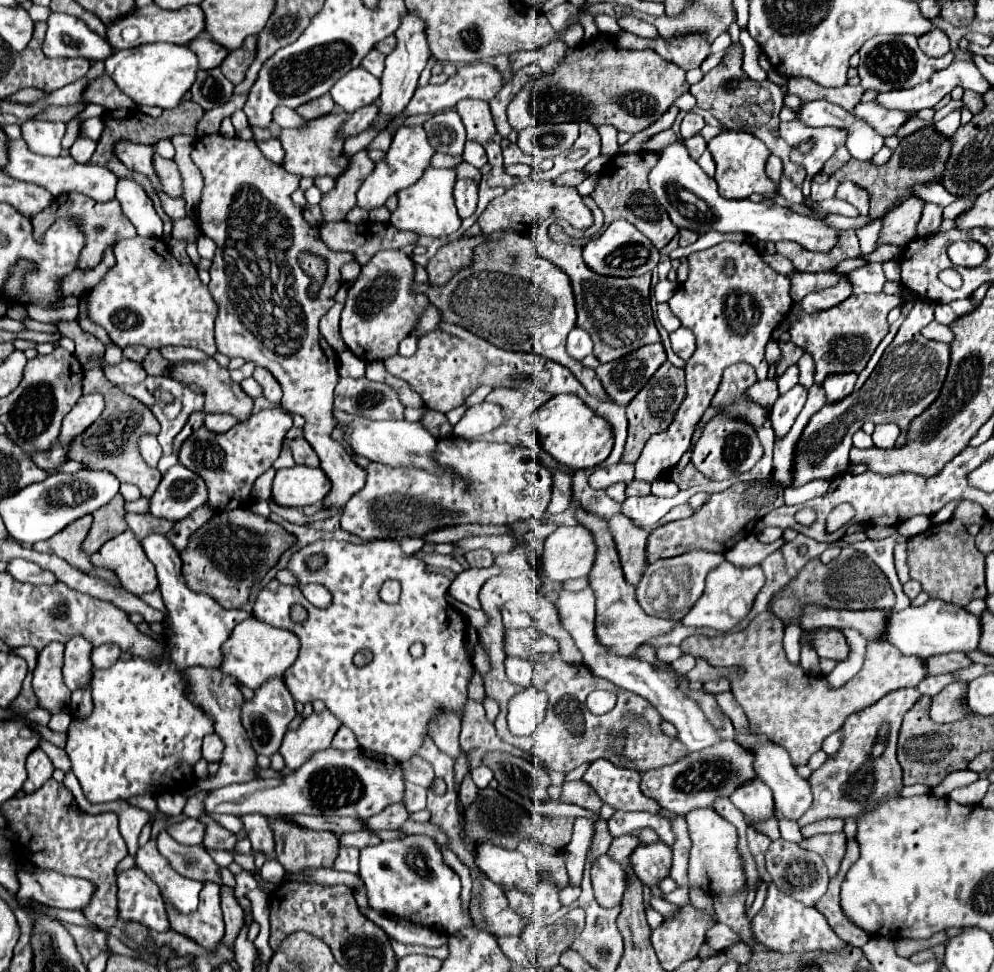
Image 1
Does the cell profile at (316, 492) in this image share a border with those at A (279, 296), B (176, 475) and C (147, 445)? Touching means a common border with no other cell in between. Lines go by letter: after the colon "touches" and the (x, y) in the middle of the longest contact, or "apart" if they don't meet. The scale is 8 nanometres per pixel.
A: touches (328, 480)
B: apart
C: apart

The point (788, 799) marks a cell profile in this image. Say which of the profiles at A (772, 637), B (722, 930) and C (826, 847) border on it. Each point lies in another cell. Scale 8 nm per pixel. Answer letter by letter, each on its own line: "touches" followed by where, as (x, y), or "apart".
A: touches (786, 750)
B: apart
C: apart

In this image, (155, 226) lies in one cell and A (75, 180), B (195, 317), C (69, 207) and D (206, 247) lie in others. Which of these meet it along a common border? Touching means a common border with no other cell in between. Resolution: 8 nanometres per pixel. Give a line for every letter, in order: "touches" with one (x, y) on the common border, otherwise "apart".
A: touches (116, 187)
B: touches (149, 237)
C: touches (126, 215)
D: apart

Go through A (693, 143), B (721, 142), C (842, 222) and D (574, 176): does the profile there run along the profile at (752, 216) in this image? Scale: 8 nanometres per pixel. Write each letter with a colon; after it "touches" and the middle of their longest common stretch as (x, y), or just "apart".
A: touches (688, 152)
B: touches (725, 196)
C: touches (829, 225)
D: apart

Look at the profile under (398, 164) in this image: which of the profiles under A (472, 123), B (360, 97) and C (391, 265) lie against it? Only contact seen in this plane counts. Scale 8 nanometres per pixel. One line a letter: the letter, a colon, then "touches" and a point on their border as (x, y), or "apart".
A: apart
B: apart
C: apart

